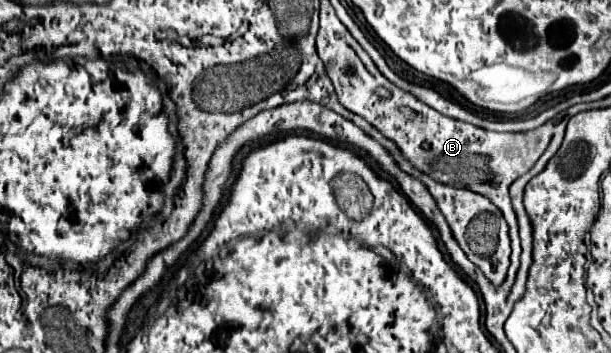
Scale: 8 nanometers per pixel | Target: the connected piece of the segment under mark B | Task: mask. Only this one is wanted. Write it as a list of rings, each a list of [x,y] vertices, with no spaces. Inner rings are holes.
[[[319,28],[319,34],[317,34],[317,52],[319,52],[319,58],[323,60],[323,64],[325,64],[325,68],[327,68],[327,74],[329,74],[329,78],[331,78],[331,82],[335,84],[335,92],[337,92],[337,96],[339,96],[339,102],[341,102],[341,104],[343,104],[345,108],[349,108],[351,112],[355,112],[355,114],[359,114],[359,116],[363,116],[363,118],[365,118],[367,122],[371,122],[371,124],[373,124],[375,128],[379,128],[379,130],[381,130],[381,132],[383,132],[383,134],[385,134],[387,138],[391,138],[391,140],[393,140],[393,142],[395,142],[395,144],[397,144],[397,146],[401,148],[401,152],[405,154],[405,158],[407,158],[407,160],[409,160],[409,162],[411,162],[411,164],[413,164],[415,168],[419,168],[421,172],[425,172],[425,174],[427,174],[427,176],[431,176],[433,180],[437,180],[437,182],[443,182],[443,184],[449,184],[449,186],[455,186],[455,188],[459,188],[459,186],[463,186],[463,188],[467,188],[467,190],[473,190],[473,192],[479,192],[479,194],[483,194],[483,196],[487,196],[487,198],[489,198],[489,200],[491,200],[491,202],[493,202],[495,206],[499,206],[499,210],[501,210],[501,208],[503,208],[503,210],[507,210],[507,208],[513,208],[513,206],[511,206],[511,198],[509,198],[509,186],[511,186],[511,184],[513,184],[513,182],[515,182],[517,178],[521,178],[519,176],[523,176],[523,174],[527,174],[525,172],[527,172],[527,170],[529,170],[529,168],[531,168],[533,164],[537,164],[537,160],[541,160],[541,162],[545,164],[545,162],[548,162],[551,159],[549,158],[549,156],[551,156],[551,154],[553,154],[555,150],[558,150],[560,148],[565,135],[565,130],[563,130],[563,120],[561,120],[561,122],[558,122],[555,125],[554,134],[553,134],[553,120],[549,120],[547,124],[543,124],[543,126],[539,126],[539,128],[535,128],[535,130],[529,130],[529,132],[517,132],[517,134],[501,134],[501,132],[491,132],[491,130],[483,130],[483,128],[477,128],[477,126],[473,126],[473,124],[467,124],[467,122],[459,122],[459,120],[453,120],[453,118],[447,118],[447,116],[443,116],[443,114],[439,114],[437,110],[433,110],[433,108],[429,108],[427,104],[423,104],[423,102],[419,102],[419,100],[417,100],[417,98],[415,98],[413,94],[407,94],[407,92],[403,92],[401,88],[397,88],[397,86],[393,86],[393,84],[391,84],[391,82],[389,82],[389,80],[387,80],[387,78],[385,78],[385,76],[383,76],[383,74],[381,74],[381,72],[377,70],[377,66],[375,66],[375,64],[371,62],[371,58],[369,58],[369,56],[365,56],[365,52],[361,50],[361,46],[359,46],[359,44],[355,44],[355,42],[351,44],[351,42],[349,42],[349,38],[351,38],[351,34],[347,32],[347,28]],[[551,136],[555,136],[555,138],[557,138],[559,142],[557,142],[557,144],[551,144],[551,148],[549,148],[549,145],[547,147],[547,144],[549,144],[549,140],[551,140]]]

